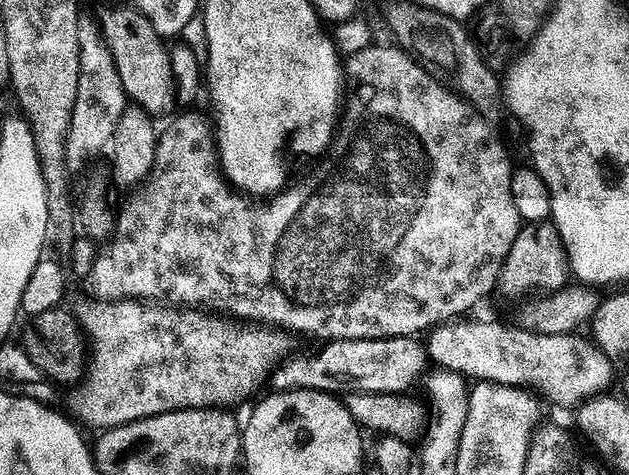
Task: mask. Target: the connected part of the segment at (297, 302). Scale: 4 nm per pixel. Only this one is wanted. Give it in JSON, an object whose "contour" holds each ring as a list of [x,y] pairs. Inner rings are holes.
{"contour":[[[375,42],[346,57],[345,84],[346,87],[347,84],[351,87],[351,93],[348,96],[346,93],[334,135],[327,144],[326,151],[318,157],[319,165],[309,169],[296,184],[288,183],[282,190],[275,192],[268,199],[271,200],[268,204],[247,204],[248,197],[229,183],[217,159],[213,124],[208,117],[206,120],[205,117],[191,112],[195,110],[184,111],[187,112],[184,116],[176,115],[176,120],[167,129],[159,132],[150,172],[134,189],[136,192],[124,202],[123,209],[118,209],[115,231],[105,244],[107,249],[104,252],[102,249],[96,255],[95,265],[89,277],[90,295],[96,300],[130,298],[144,302],[178,302],[183,306],[202,306],[207,310],[218,310],[223,314],[248,318],[253,322],[264,322],[269,326],[280,326],[285,330],[293,328],[299,332],[309,332],[313,336],[325,336],[325,340],[329,342],[415,336],[426,333],[432,326],[470,313],[467,311],[482,296],[496,291],[499,272],[503,269],[505,258],[513,246],[513,238],[517,238],[521,227],[517,206],[513,206],[513,163],[511,164],[510,158],[507,157],[506,146],[495,137],[494,130],[487,125],[488,117],[484,113],[446,83],[443,85],[438,80],[440,77],[428,71],[411,53],[387,44]]]}

